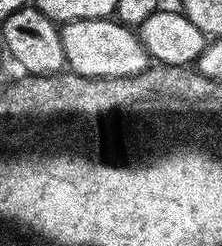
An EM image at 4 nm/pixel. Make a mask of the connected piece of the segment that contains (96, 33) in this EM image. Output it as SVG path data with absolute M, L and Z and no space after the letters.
M95 17L65 21L59 26L67 68L87 77L133 77L145 73L150 58L139 36L129 26L115 19Z

